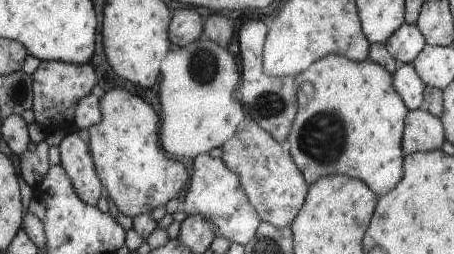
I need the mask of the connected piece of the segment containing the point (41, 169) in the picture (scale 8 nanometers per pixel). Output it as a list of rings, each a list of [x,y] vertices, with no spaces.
[[[44,137],[36,147],[35,151],[26,151],[17,156],[17,162],[20,162],[20,175],[29,185],[29,192],[33,192],[39,181],[46,175],[49,170],[50,162],[48,161],[48,143]]]

